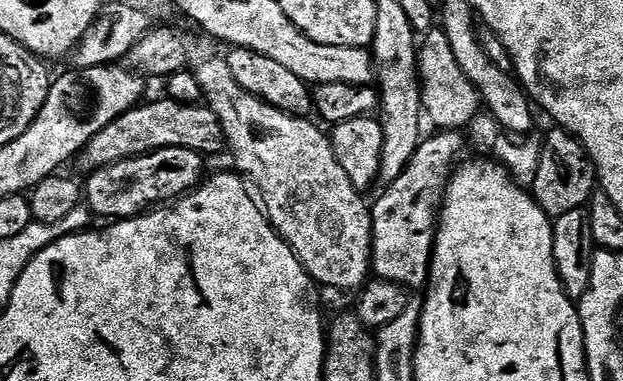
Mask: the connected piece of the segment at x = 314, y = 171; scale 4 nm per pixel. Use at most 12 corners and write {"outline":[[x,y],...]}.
{"outline":[[192,71],[233,167],[323,289],[372,276],[371,205],[313,119]]}

